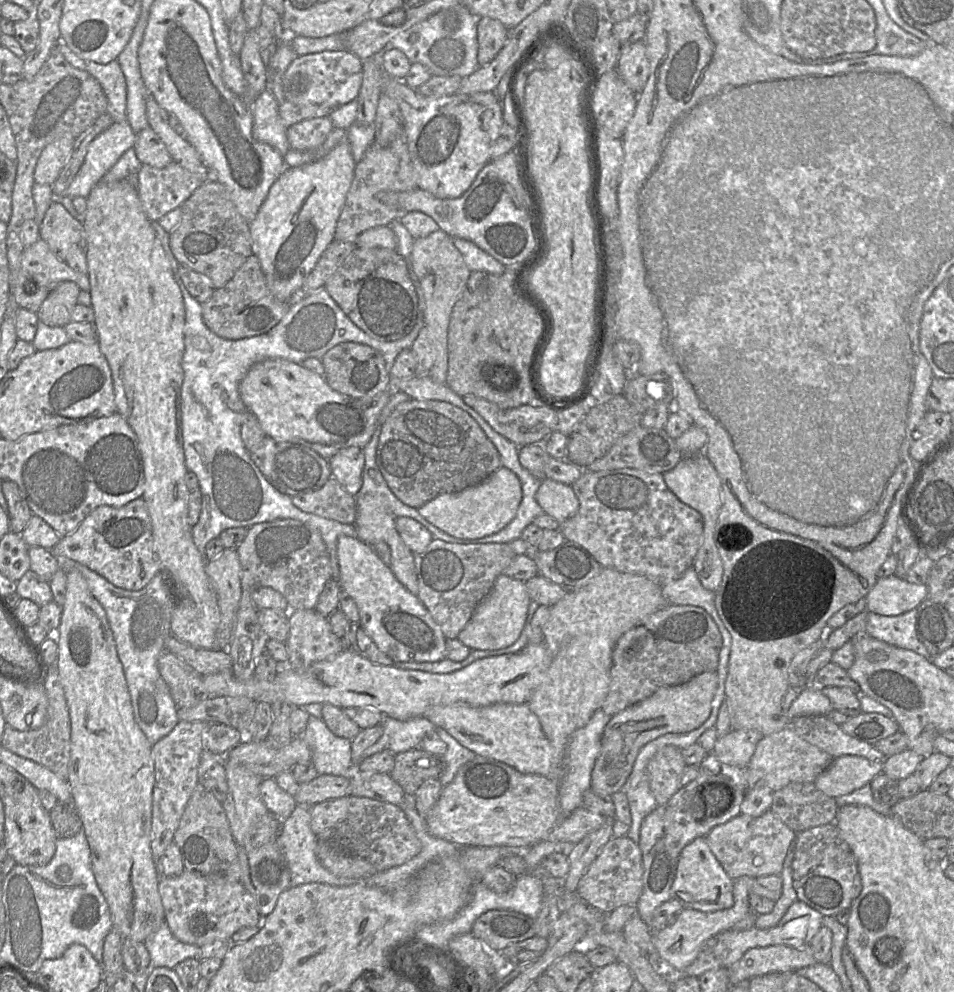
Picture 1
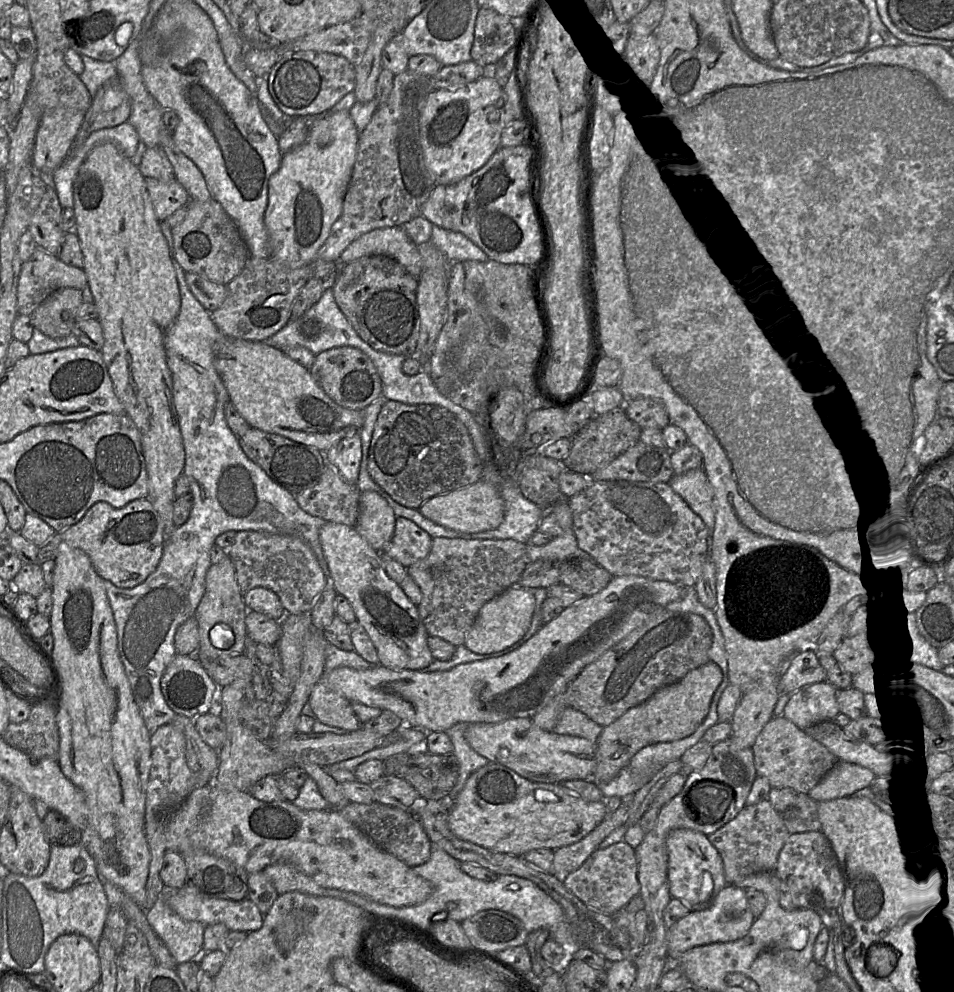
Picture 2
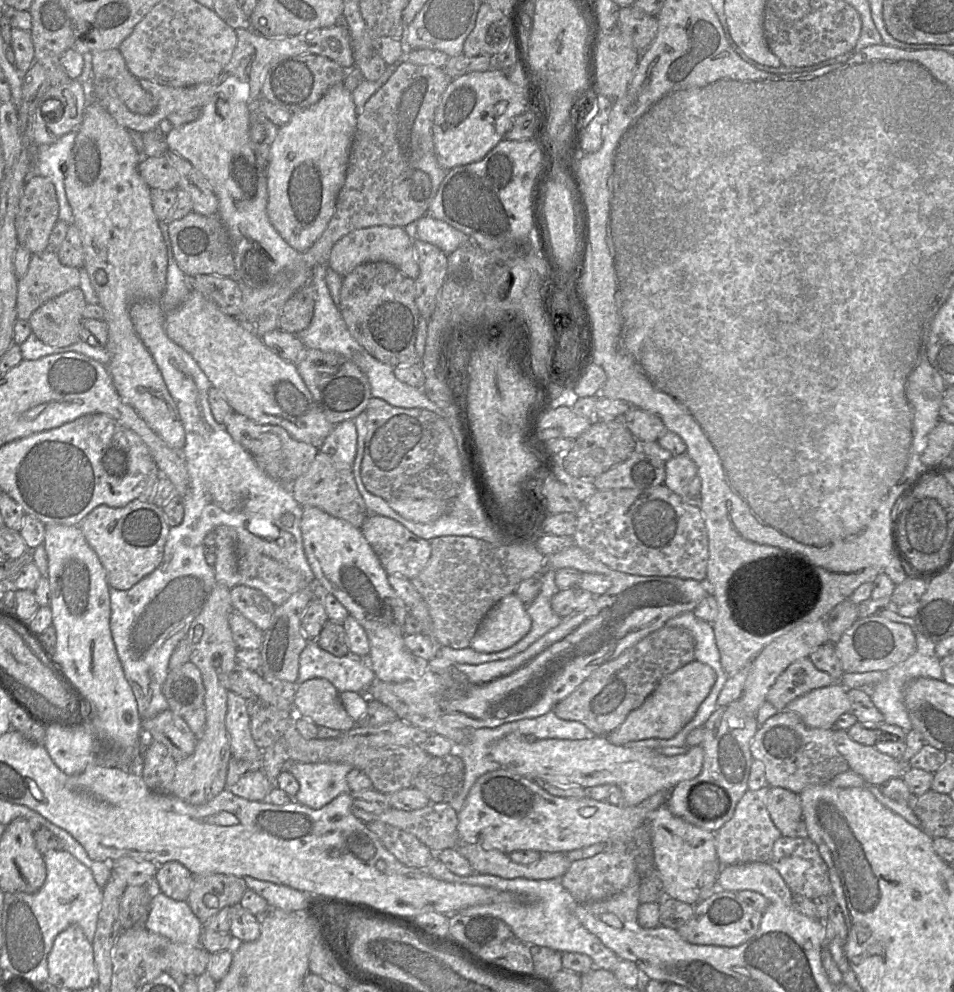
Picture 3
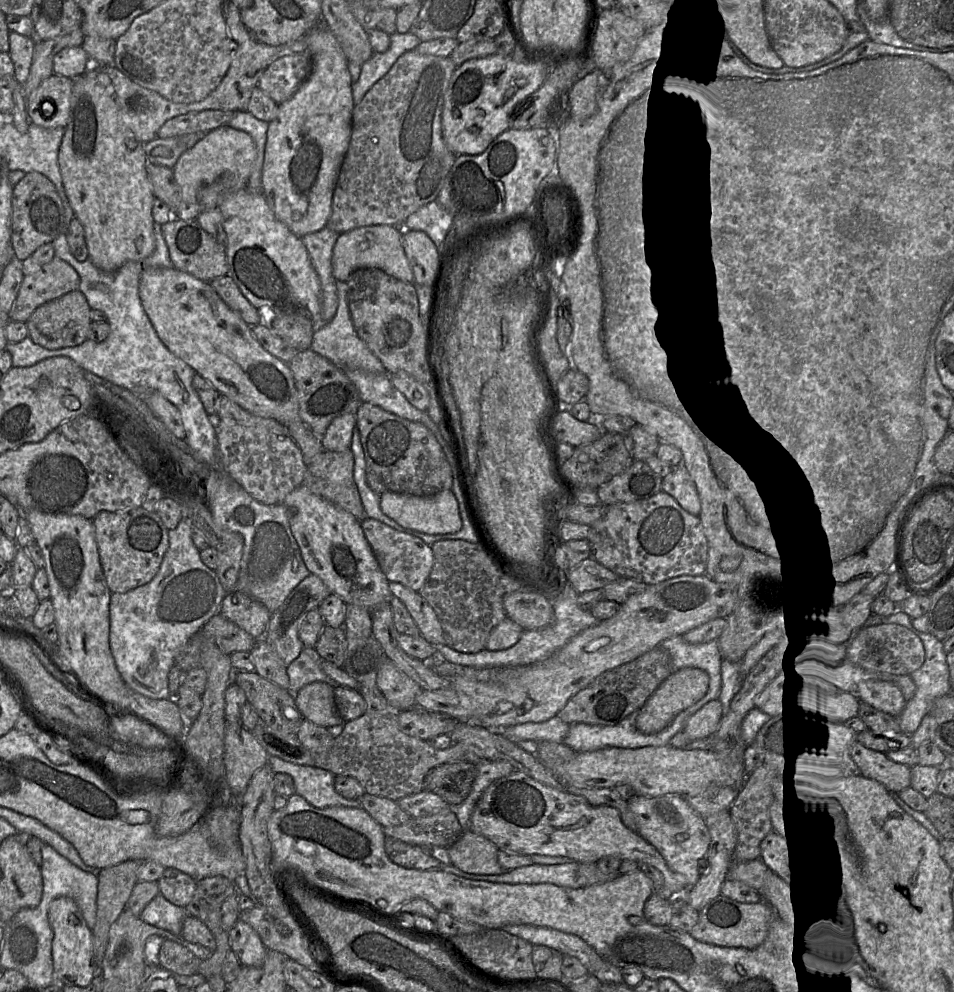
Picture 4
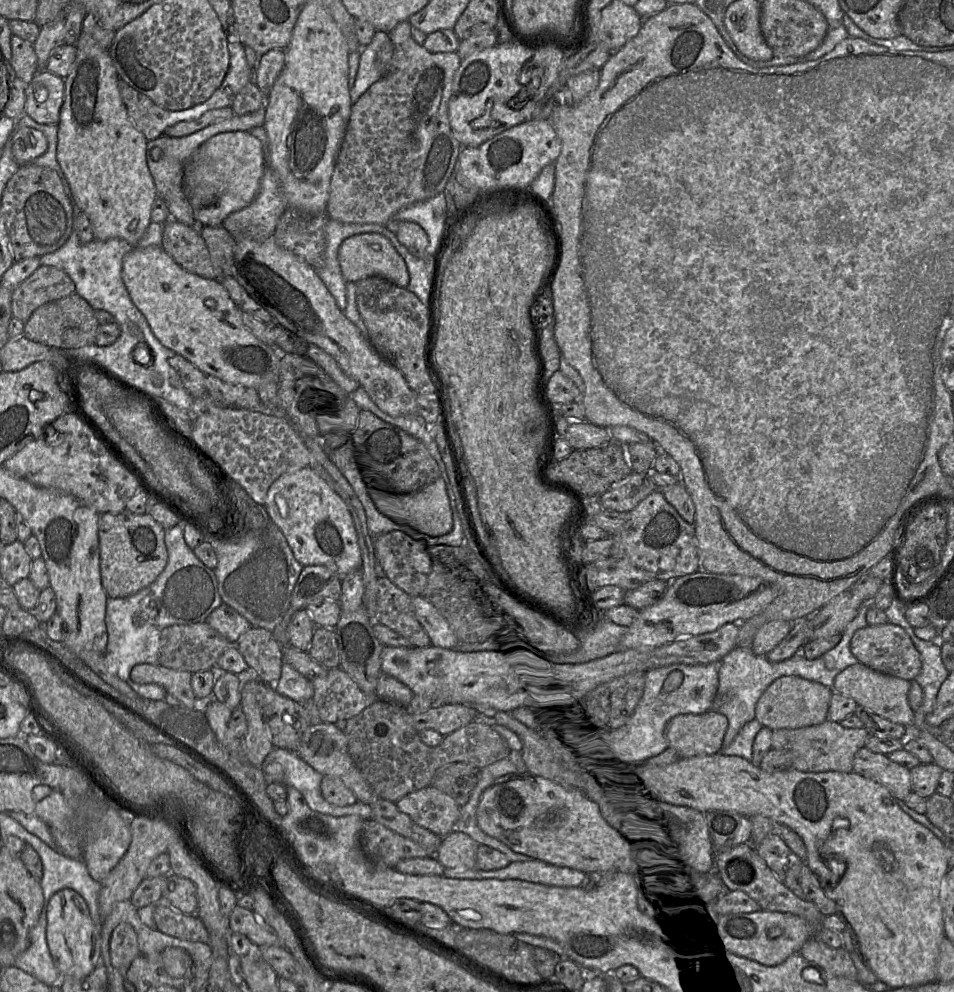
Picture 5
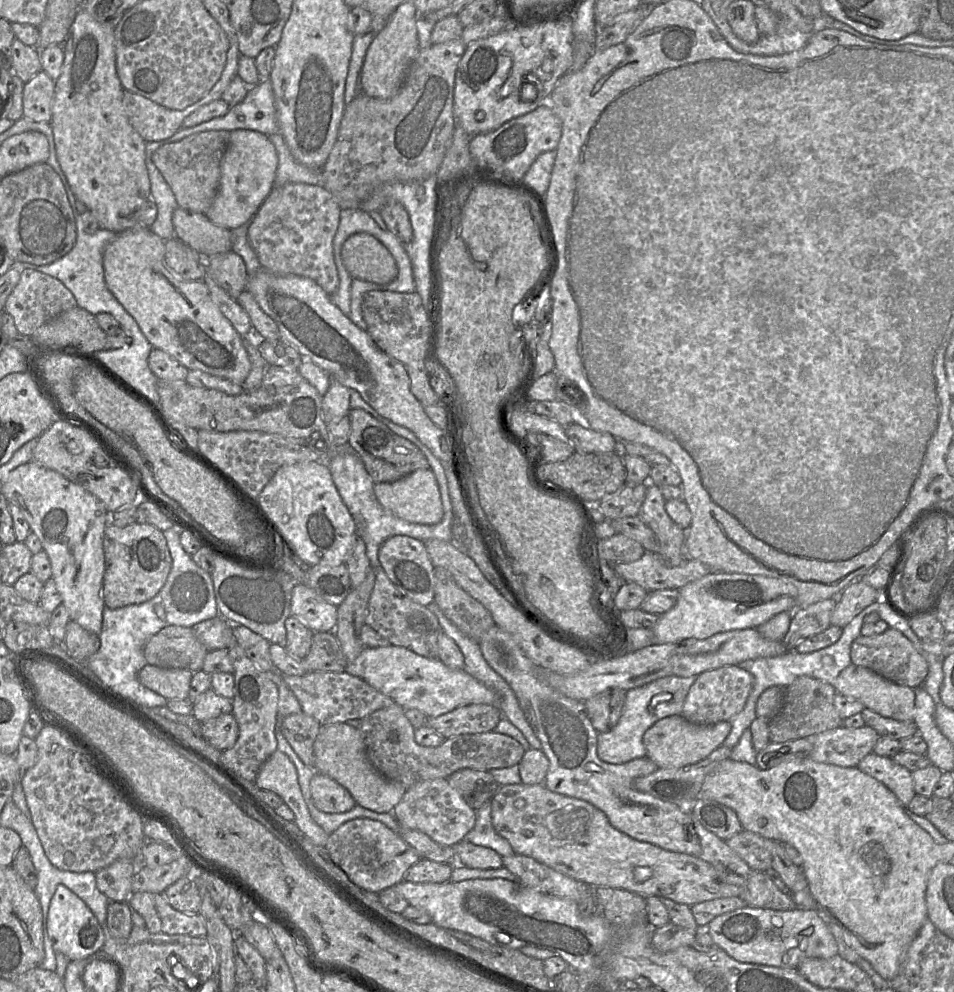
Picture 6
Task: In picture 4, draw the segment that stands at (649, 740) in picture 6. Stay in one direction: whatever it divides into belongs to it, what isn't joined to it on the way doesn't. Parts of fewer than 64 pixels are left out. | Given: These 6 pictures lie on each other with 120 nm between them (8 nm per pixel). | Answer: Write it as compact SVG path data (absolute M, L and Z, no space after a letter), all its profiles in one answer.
M713 700L686 720L682 732L690 743L707 739L717 731L721 718L722 705Z

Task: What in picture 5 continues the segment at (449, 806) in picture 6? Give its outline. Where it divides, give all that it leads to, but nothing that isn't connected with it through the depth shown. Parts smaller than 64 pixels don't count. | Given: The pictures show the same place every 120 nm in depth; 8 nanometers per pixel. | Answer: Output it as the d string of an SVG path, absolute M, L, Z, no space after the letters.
M432 785L405 795L396 806L415 823L440 837L456 830L461 816L457 802Z

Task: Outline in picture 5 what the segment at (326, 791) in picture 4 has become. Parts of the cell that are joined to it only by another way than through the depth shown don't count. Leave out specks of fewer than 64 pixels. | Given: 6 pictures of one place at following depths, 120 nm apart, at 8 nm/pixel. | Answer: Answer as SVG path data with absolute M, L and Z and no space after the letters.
M274 748L262 763L261 770L270 763L282 766L285 785L298 790L311 810L334 817L357 815L364 820L372 819L373 812L369 804L357 801L353 805L340 807L327 802L320 788L324 776L296 753L283 748Z

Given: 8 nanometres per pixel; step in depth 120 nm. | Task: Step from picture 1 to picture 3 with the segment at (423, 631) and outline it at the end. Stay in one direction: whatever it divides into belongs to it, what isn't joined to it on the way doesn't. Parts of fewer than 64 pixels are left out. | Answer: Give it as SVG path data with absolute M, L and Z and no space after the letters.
M303 506L303 548L320 590L333 594L365 629L370 653L367 662L375 678L389 683L417 680L429 661L415 656L405 645L403 625L409 608L388 581L388 574L361 529L313 506Z

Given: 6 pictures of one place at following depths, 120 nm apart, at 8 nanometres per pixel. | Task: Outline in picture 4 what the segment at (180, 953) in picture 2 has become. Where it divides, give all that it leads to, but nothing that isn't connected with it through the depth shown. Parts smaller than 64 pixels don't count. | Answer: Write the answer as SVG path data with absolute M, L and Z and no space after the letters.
M159 893L145 906L139 918L151 926L180 935L187 915L185 908L170 903Z

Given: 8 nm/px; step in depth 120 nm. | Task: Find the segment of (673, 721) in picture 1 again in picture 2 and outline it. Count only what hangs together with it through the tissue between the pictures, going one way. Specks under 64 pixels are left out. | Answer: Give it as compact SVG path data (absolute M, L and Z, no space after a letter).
M709 661L690 670L677 682L660 688L648 700L630 708L604 727L596 742L596 767L592 780L601 784L613 779L647 745L679 740L694 733L707 716L713 695L721 681L720 667Z

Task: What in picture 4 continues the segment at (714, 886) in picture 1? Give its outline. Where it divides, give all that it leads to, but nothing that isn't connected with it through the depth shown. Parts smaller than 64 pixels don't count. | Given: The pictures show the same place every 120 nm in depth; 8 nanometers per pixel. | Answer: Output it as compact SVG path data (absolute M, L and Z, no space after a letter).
M668 794L659 797L636 795L627 802L635 818L636 832L656 848L673 872L685 878L687 889L694 886L700 878L702 863L711 842L704 819L681 795Z

